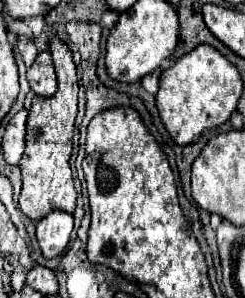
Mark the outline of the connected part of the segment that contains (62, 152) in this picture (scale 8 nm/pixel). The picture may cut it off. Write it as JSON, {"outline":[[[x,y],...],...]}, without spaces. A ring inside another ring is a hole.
{"outline":[[[60,39],[50,41],[50,53],[56,67],[58,93],[50,99],[34,97],[28,125],[26,125],[26,149],[20,159],[22,169],[22,193],[20,193],[20,211],[32,219],[34,223],[46,217],[54,209],[62,209],[72,213],[76,207],[76,189],[70,171],[70,153],[72,153],[72,137],[74,137],[74,119],[78,109],[78,77],[76,65],[72,61],[72,53]]]}

